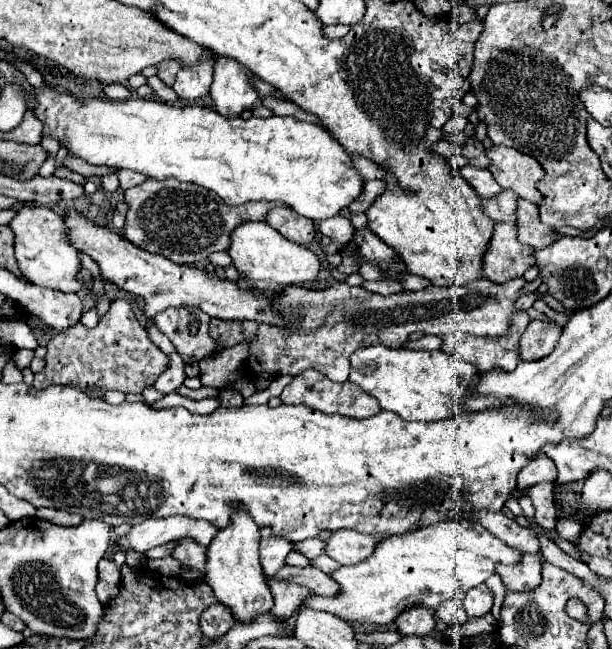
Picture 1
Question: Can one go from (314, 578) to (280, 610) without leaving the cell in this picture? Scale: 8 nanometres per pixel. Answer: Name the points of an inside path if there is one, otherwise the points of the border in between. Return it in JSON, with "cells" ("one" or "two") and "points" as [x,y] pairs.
{"cells":"two","points":[[272,578],[290,580],[292,583],[300,584],[301,586],[309,588],[311,592],[314,592],[314,595]]}

